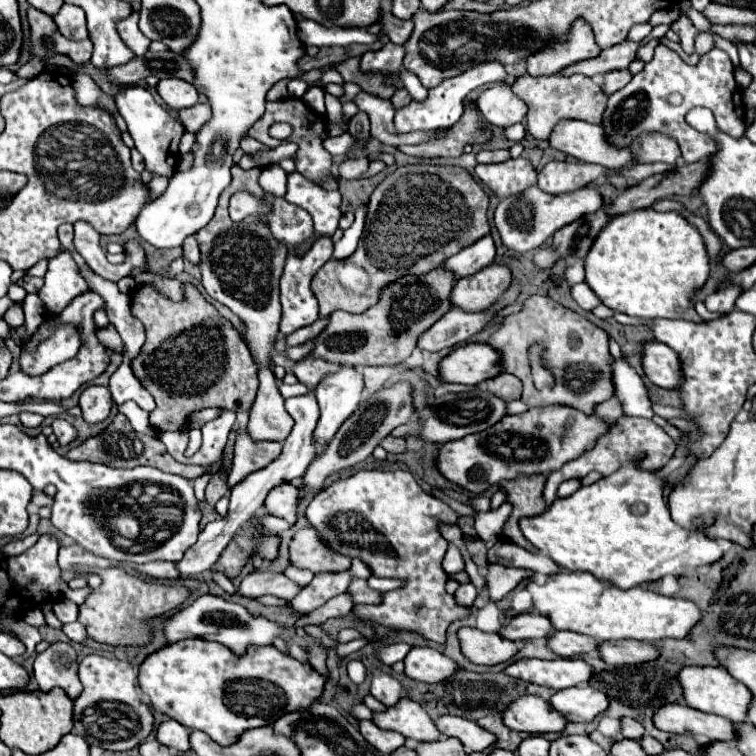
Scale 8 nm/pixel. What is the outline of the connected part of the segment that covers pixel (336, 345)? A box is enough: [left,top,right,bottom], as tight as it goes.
[308,269,454,367]

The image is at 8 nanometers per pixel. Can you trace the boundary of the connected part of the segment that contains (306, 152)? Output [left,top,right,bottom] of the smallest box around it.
[248,97,338,189]

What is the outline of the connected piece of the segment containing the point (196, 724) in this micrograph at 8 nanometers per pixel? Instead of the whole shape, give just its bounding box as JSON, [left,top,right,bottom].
[138,639,324,745]

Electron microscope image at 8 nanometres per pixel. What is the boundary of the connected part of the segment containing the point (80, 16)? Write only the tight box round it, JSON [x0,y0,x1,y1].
[54,5,88,41]

